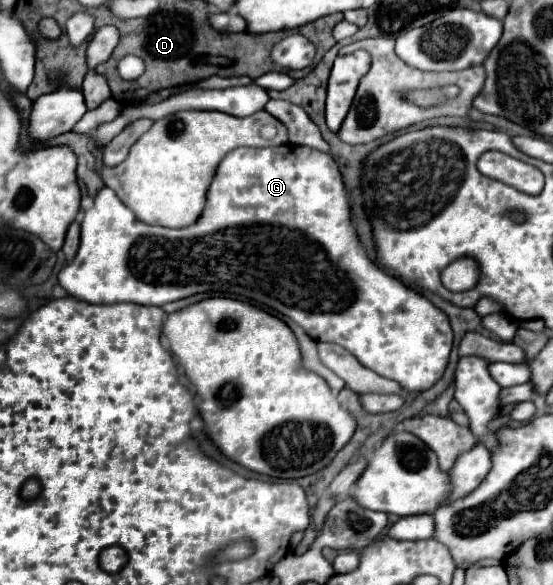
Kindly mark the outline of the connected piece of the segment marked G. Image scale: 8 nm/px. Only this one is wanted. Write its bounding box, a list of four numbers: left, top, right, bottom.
[59,146,453,392]

